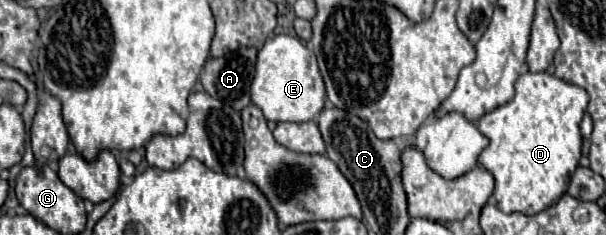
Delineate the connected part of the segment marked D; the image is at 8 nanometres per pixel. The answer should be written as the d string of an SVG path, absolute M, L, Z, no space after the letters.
M524 73L516 81L516 95L506 105L496 107L478 121L478 129L490 139L490 145L480 153L478 163L494 175L494 197L504 213L524 213L534 215L550 205L554 205L568 189L570 175L578 167L582 135L580 121L586 112L588 93L572 83L566 83L550 73Z

